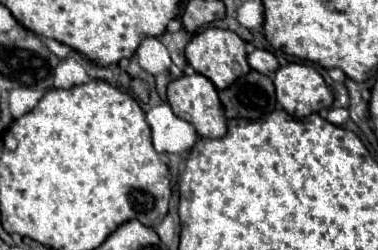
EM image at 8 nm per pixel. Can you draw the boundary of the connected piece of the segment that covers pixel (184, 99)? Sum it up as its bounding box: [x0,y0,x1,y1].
[167,74,227,138]

